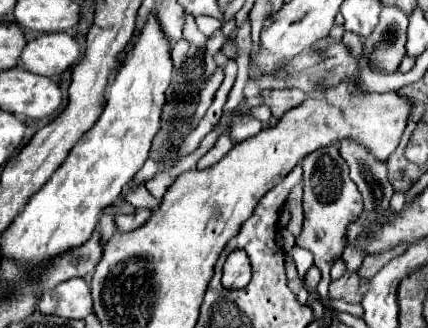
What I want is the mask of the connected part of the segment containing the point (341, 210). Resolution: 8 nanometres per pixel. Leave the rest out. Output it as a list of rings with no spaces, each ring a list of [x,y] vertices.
[[[321,148],[317,152],[311,152],[309,156],[303,158],[303,212],[305,212],[305,222],[303,230],[297,238],[297,244],[313,252],[315,256],[315,266],[321,270],[321,282],[317,286],[321,294],[322,304],[328,310],[327,286],[329,286],[329,270],[337,258],[341,258],[343,248],[347,244],[347,228],[351,222],[359,218],[363,212],[363,202],[359,196],[359,190],[355,184],[331,184],[331,148]]]

